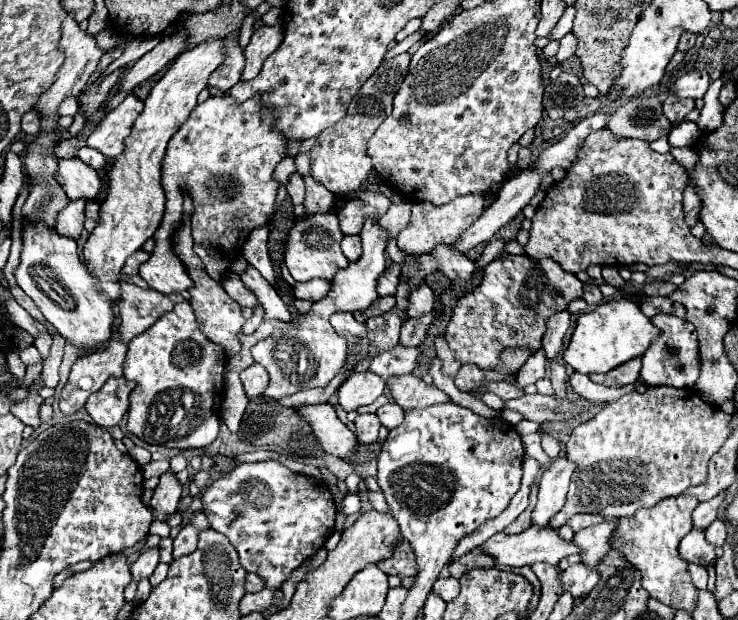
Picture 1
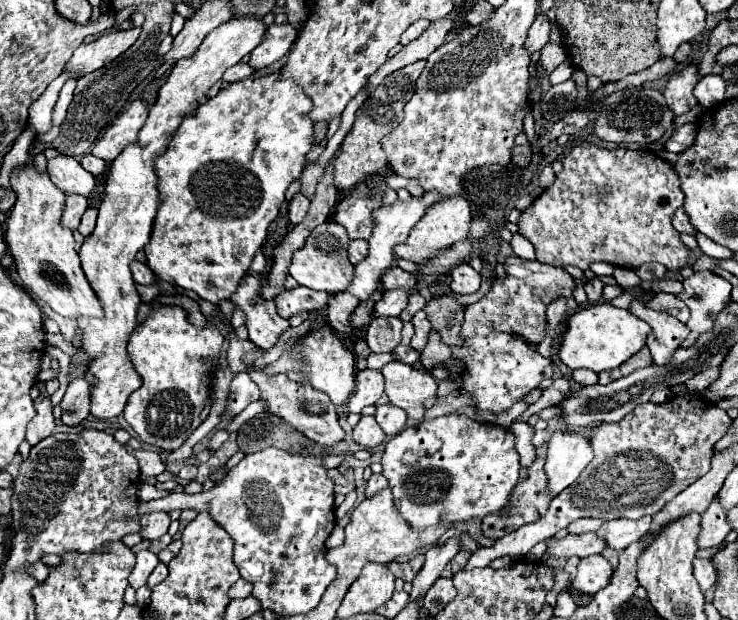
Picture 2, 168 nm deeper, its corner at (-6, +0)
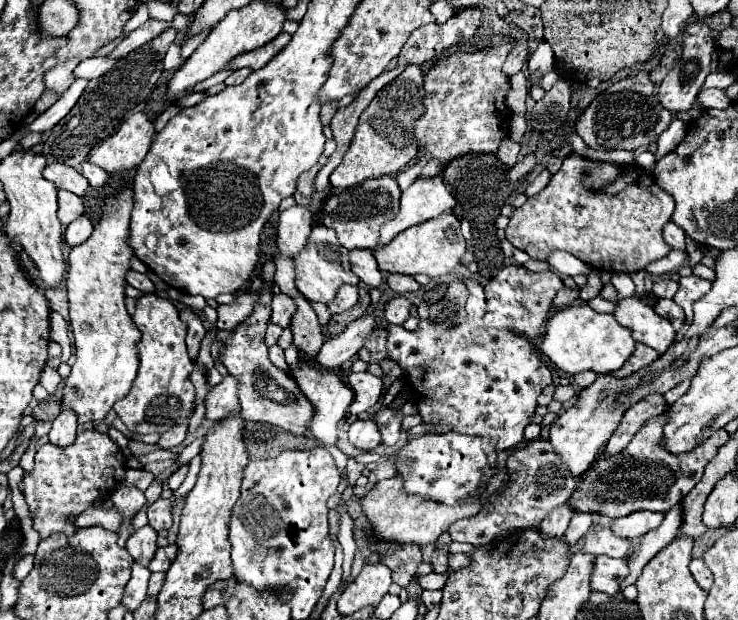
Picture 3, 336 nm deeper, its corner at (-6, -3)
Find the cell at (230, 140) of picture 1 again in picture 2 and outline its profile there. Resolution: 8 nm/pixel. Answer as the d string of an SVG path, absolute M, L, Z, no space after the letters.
M276 72L276 74L264 76L264 78L252 78L250 76L242 82L234 82L228 88L222 88L214 98L210 98L206 104L202 104L194 116L186 116L182 120L180 128L174 132L174 136L168 144L166 154L156 160L158 190L160 190L160 196L162 196L162 204L160 204L156 220L154 220L152 238L144 248L148 266L156 274L156 278L160 278L164 282L170 282L170 284L176 284L176 286L186 288L186 290L194 290L200 298L204 298L212 304L218 304L220 300L229 299L236 292L240 280L246 276L246 272L252 264L252 258L254 258L256 250L262 246L262 242L266 238L270 222L276 220L276 216L278 216L278 210L284 202L286 188L290 186L292 180L296 180L302 174L302 168L306 166L306 152L310 152L310 148L312 148L312 134L314 134L312 122L306 116L306 112L310 112L310 110L312 110L312 100L304 94L304 90L292 80L278 80L278 72Z

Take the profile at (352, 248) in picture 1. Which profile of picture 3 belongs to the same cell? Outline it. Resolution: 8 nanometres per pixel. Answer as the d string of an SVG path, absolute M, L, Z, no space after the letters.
M354 249L350 251L350 267L354 275L368 287L378 287L382 283L382 273L376 265L376 259L372 251L366 249Z

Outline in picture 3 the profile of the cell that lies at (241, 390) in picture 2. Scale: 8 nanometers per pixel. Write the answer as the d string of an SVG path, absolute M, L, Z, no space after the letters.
M226 375L218 385L210 387L208 395L204 397L206 419L220 421L228 417L238 407L238 383Z

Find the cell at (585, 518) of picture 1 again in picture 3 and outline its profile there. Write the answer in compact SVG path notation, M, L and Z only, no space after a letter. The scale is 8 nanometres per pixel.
M576 513L576 515L572 517L566 533L564 533L564 541L566 541L568 545L578 543L578 541L586 535L586 531L590 529L590 525L592 525L592 513Z

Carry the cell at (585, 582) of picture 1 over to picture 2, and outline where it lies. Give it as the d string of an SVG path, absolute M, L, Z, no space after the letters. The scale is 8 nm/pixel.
M588 556L582 558L578 564L578 574L572 580L574 590L584 594L596 594L602 590L612 576L612 566L604 556Z

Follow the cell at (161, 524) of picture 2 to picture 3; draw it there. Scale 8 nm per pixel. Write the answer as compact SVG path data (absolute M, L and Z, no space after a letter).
M146 525L146 527L142 527L142 529L138 529L128 541L126 541L126 551L132 555L132 559L136 561L136 563L142 563L144 567L148 567L148 563L150 563L150 559L154 557L154 553L156 553L156 531L150 527L150 525Z

